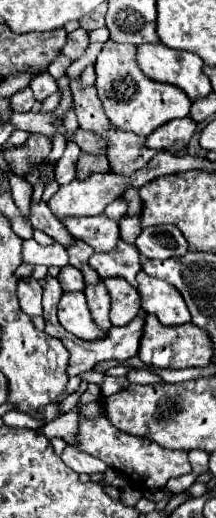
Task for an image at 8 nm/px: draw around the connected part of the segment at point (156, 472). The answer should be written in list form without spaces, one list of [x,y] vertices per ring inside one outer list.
[[[105,416],[93,418],[93,420],[79,420],[79,436],[75,442],[77,448],[81,448],[83,452],[101,458],[109,468],[119,470],[121,474],[141,482],[145,488],[153,490],[153,488],[165,488],[165,484],[171,478],[183,476],[191,472],[191,464],[187,458],[187,452],[183,450],[167,450],[147,438],[135,438],[131,434],[125,434],[121,430],[117,430]]]

